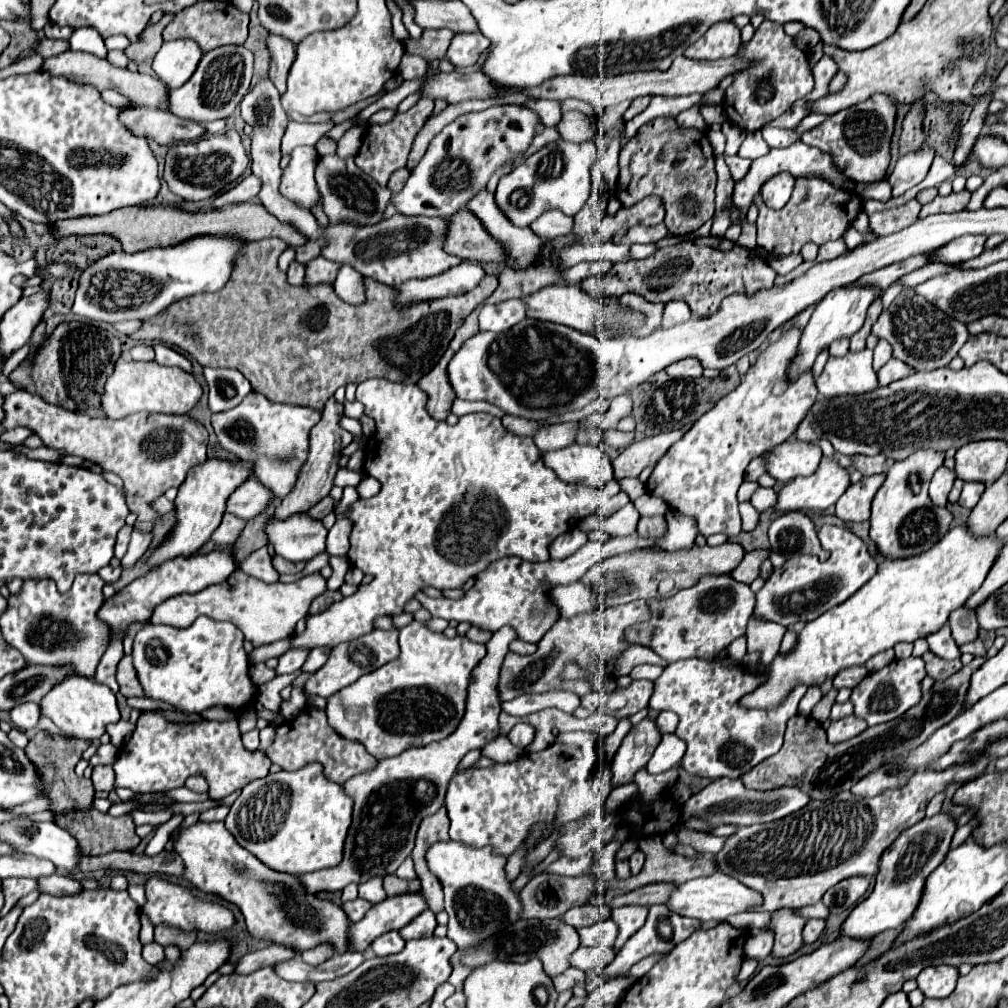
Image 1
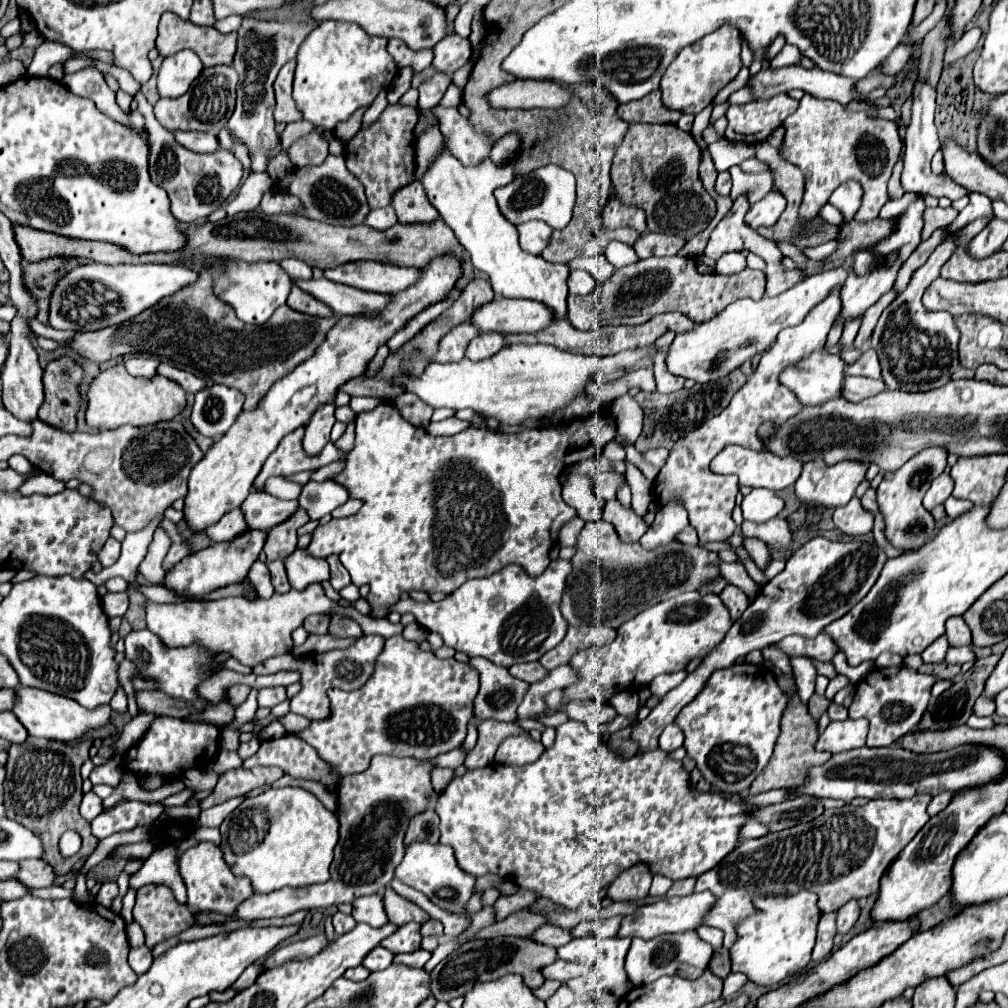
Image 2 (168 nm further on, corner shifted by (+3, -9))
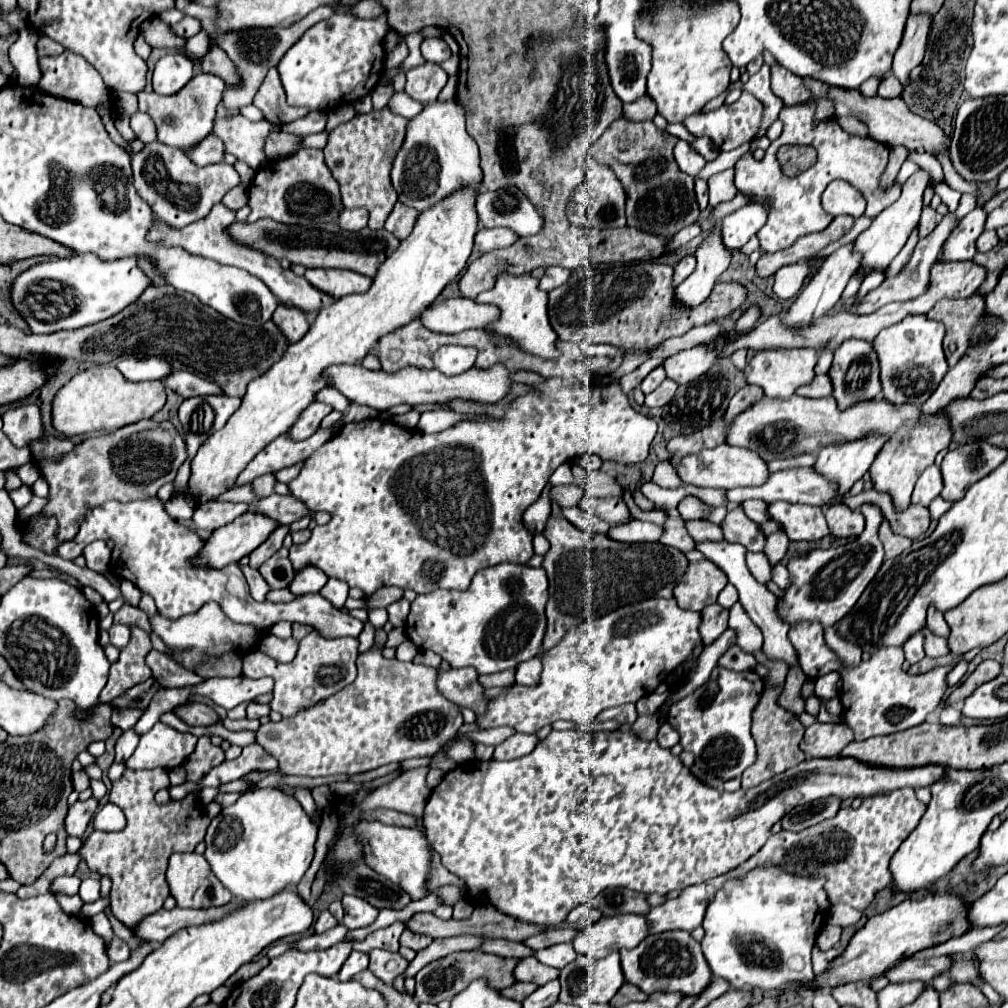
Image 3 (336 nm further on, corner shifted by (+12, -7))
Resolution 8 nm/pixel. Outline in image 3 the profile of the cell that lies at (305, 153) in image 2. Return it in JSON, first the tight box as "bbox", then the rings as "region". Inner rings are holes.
{"bbox":[264,130,300,160],"region":[[[274,130],[270,134],[270,138],[266,138],[264,142],[264,154],[268,156],[268,160],[272,158],[288,158],[296,152],[296,146],[298,146],[298,138],[300,136],[294,136],[294,134],[288,134],[288,132],[282,132],[282,130]]]}

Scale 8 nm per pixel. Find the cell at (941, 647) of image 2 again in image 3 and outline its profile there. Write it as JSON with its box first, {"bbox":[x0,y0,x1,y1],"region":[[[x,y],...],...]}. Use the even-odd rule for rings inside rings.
{"bbox":[902,632,924,664],"region":[[[918,632],[918,634],[912,634],[912,636],[906,640],[906,644],[902,646],[904,656],[906,656],[906,660],[908,660],[910,664],[916,664],[916,662],[920,662],[920,660],[924,658],[922,642],[924,642],[924,636]]]}

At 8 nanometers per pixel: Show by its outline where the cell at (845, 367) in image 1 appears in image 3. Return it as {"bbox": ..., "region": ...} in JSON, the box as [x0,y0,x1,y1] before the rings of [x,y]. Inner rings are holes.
{"bbox":[746,348,818,398],"region":[[[814,348],[762,350],[752,356],[746,382],[752,386],[760,386],[764,390],[764,396],[768,398],[790,398],[798,386],[808,384],[814,378],[816,360],[818,360],[818,350]]]}

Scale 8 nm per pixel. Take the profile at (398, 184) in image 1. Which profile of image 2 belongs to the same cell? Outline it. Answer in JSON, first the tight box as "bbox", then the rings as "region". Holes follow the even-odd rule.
{"bbox":[393,180,439,222],"region":[[[419,180],[407,184],[407,188],[399,188],[393,196],[393,208],[397,212],[399,222],[431,222],[439,216],[435,208],[431,208],[431,202],[427,200],[427,192],[421,188],[423,184]]]}

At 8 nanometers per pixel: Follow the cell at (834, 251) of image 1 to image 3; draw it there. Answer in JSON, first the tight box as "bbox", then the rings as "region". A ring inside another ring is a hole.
{"bbox":[674,230,730,306],"region":[[[716,230],[698,250],[696,250],[696,270],[674,290],[674,300],[680,306],[698,306],[714,288],[718,276],[730,264],[730,250],[722,244],[720,230]]]}

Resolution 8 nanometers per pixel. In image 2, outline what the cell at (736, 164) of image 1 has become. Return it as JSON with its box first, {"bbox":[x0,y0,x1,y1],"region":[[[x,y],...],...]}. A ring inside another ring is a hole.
{"bbox":[715,172,731,196],"region":[[[719,172],[715,190],[717,190],[719,194],[723,194],[723,196],[729,194],[729,190],[731,190],[731,176],[729,176],[729,172]]]}

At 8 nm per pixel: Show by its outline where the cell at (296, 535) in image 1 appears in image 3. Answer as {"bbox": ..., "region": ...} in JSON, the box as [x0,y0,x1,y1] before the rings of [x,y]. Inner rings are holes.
{"bbox":[290,566,328,596],"region":[[[308,566],[302,572],[298,572],[298,576],[294,578],[294,582],[290,584],[290,592],[294,596],[314,594],[314,592],[320,592],[326,582],[328,582],[328,576],[322,570],[314,568],[314,566]]]}

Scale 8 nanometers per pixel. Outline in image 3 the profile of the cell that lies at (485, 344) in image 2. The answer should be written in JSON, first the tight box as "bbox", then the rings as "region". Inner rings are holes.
{"bbox":[432,346,478,376],"region":[[[442,346],[432,354],[434,368],[446,376],[456,376],[472,368],[478,350],[468,346]]]}

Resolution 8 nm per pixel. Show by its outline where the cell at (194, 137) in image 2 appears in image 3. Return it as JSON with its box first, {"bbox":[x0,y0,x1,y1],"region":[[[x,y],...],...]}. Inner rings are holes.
{"bbox":[190,134,224,166],"region":[[[210,134],[198,146],[194,146],[190,158],[194,160],[196,166],[208,166],[214,162],[222,162],[224,160],[224,144],[214,134]]]}

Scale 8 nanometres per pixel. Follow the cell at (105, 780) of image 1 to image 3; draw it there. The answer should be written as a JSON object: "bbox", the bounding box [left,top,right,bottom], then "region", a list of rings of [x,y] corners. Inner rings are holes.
{"bbox":[66,798,98,838],"region":[[[88,798],[86,802],[76,802],[70,810],[68,810],[68,816],[66,816],[66,832],[68,836],[74,836],[74,838],[82,838],[92,816],[96,814],[96,808],[98,808],[98,802],[94,798]]]}

